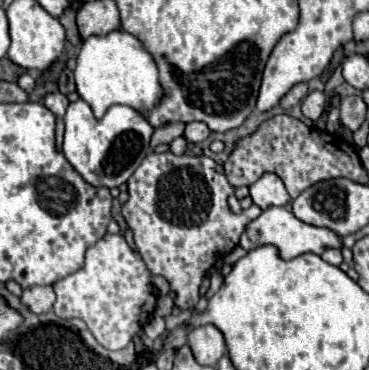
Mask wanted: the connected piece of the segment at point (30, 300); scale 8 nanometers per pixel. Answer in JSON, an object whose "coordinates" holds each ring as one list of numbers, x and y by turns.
{"coordinates":[[32,286,32,288,26,288,22,294,22,302,36,314,48,312,54,306,54,300,56,300,56,294,52,286]]}

